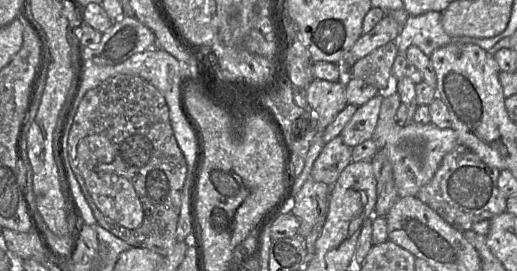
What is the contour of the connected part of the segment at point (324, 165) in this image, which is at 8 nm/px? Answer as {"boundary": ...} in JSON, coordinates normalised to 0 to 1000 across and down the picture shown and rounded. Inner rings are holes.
{"boundary":[[[660,502],[631,528],[607,598],[602,657],[644,686],[662,631],[681,598],[681,546],[665,531]]]}

